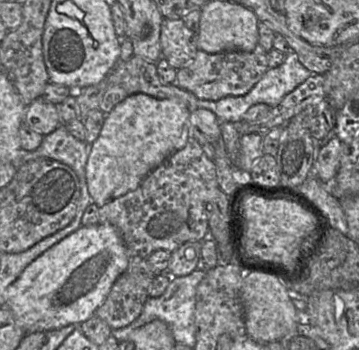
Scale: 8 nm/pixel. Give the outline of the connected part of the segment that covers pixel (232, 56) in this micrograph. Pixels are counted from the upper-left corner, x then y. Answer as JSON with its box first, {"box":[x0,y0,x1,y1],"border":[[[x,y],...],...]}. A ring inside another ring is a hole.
{"box":[175,44,268,101],"border":[[[258,44],[252,52],[227,51],[209,54],[198,50],[188,65],[177,70],[175,84],[196,98],[217,101],[226,96],[243,96],[247,94],[268,70],[267,52]]]}

